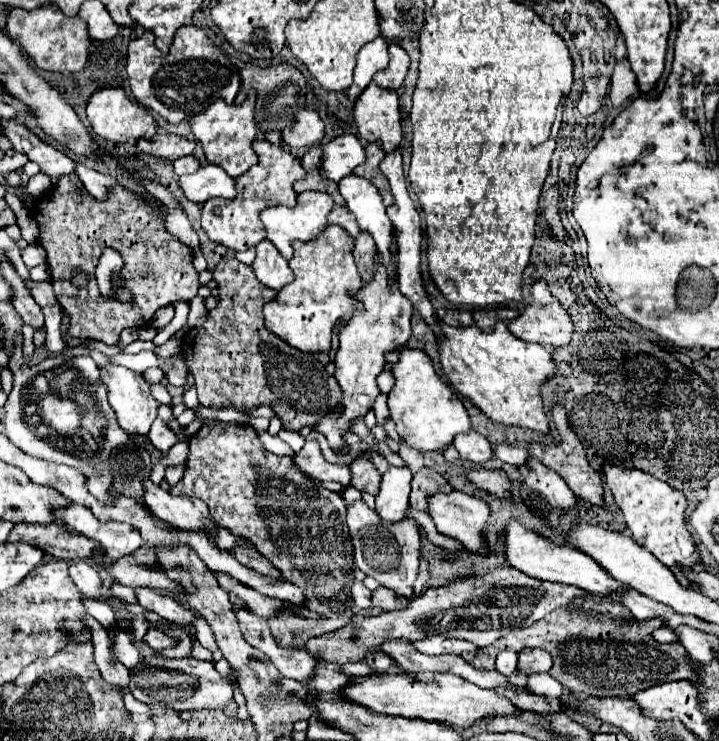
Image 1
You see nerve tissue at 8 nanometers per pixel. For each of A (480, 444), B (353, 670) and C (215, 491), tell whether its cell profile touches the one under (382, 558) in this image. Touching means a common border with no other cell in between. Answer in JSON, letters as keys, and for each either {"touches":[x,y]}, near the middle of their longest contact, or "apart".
{"A":"apart","B":"apart","C":{"touches":[349,536]}}

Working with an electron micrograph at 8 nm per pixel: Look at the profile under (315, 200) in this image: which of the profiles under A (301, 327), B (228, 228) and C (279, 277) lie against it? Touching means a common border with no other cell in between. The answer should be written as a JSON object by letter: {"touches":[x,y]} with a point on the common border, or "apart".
{"A":{"touches":[306,241]},"B":{"touches":[274,205]},"C":{"touches":[277,249]}}

